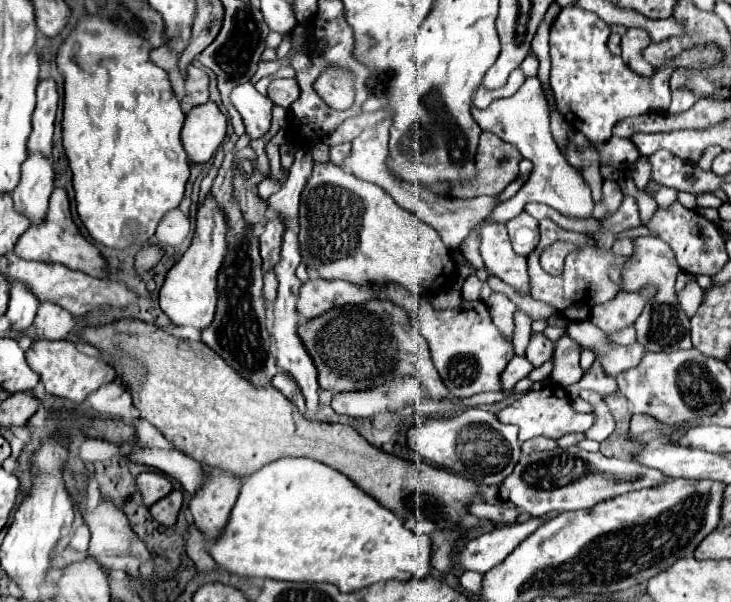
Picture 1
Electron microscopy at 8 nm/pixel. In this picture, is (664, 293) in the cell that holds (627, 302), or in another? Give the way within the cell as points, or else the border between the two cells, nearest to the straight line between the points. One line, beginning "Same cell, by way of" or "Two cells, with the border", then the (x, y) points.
Two cells, with the border (622, 289), (627, 292), (637, 293), (646, 290), (648, 287), (652, 288), (652, 298), (644, 305), (643, 311), (634, 325)

